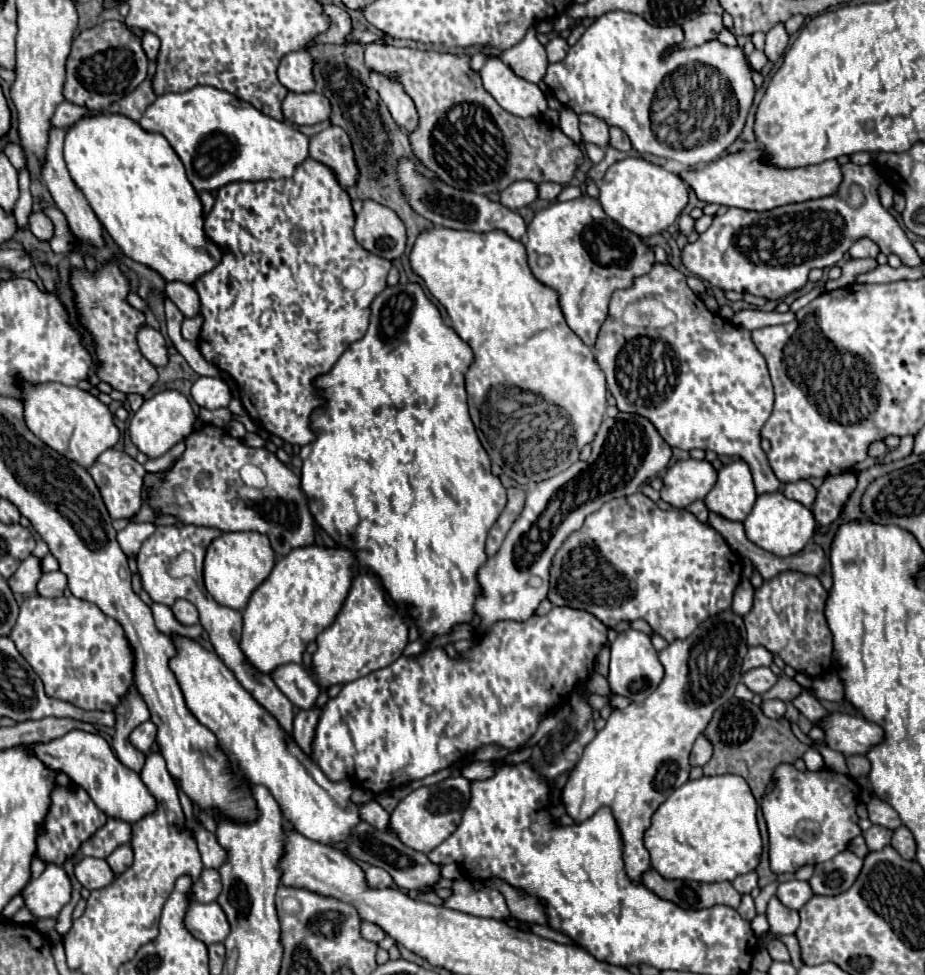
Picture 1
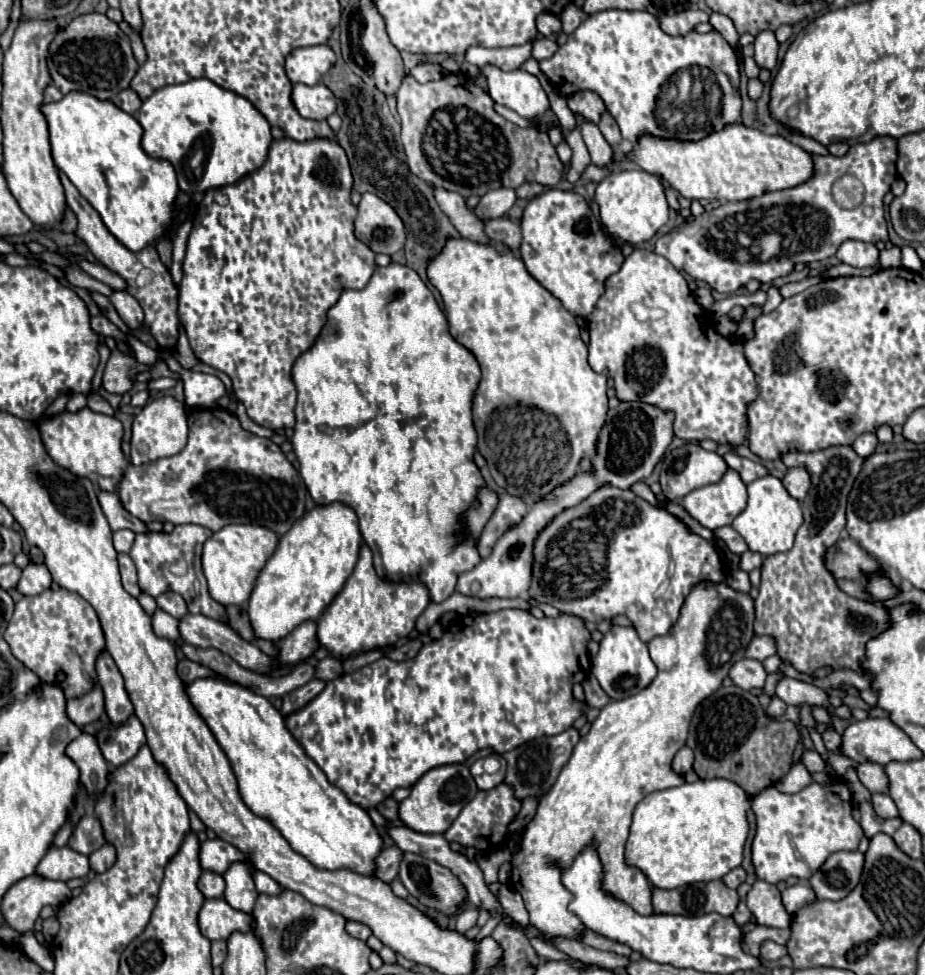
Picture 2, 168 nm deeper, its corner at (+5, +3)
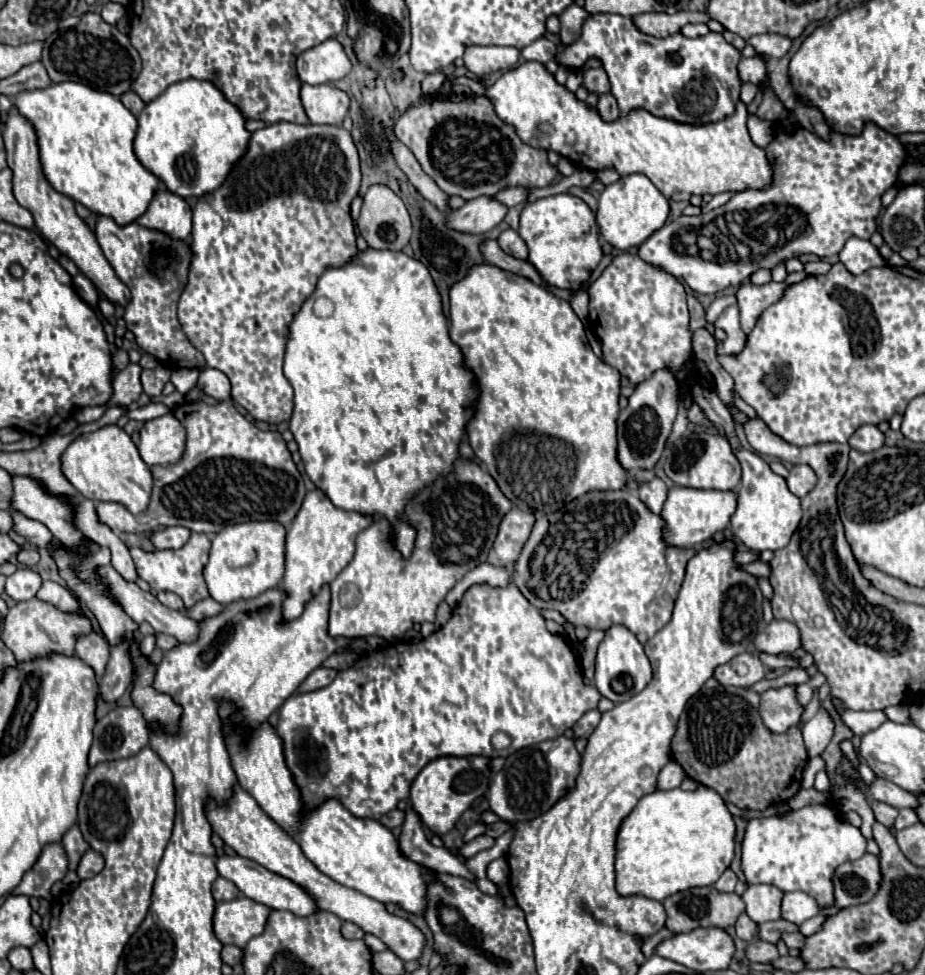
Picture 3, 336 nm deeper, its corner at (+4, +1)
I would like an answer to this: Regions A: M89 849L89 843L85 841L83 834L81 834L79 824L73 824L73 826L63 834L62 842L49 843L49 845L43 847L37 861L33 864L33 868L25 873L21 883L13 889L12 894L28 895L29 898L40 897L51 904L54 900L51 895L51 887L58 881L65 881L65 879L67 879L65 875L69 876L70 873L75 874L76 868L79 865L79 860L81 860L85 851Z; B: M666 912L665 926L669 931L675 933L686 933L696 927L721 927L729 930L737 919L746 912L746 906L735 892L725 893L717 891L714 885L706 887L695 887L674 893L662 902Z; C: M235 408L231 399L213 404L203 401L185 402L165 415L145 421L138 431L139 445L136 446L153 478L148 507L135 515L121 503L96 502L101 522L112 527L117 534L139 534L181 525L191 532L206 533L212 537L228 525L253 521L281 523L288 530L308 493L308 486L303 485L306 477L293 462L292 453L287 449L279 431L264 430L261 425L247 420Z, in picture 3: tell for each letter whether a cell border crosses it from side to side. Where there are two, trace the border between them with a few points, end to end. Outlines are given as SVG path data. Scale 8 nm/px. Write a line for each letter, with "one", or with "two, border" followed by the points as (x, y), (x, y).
A: two, border (62, 842), (61, 844), (68, 861), (67, 869), (69, 873)
B: one
C: two, border (173, 411), (185, 431), (184, 451), (173, 462), (149, 467)

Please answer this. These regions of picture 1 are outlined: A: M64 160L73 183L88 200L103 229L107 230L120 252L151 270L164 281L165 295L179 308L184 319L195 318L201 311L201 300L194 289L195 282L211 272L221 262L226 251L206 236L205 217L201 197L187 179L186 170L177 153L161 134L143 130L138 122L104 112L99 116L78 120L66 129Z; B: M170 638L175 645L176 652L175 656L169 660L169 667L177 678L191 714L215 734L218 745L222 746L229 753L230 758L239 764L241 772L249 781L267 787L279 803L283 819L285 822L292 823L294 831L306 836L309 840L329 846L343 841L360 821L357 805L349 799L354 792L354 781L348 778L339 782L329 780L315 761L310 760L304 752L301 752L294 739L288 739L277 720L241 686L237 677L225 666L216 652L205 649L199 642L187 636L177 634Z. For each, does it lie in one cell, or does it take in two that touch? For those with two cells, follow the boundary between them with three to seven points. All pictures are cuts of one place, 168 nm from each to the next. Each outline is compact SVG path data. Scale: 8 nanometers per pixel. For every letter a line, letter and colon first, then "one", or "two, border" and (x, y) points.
A: two, border (164, 284), (167, 281), (182, 281), (193, 287)
B: one

